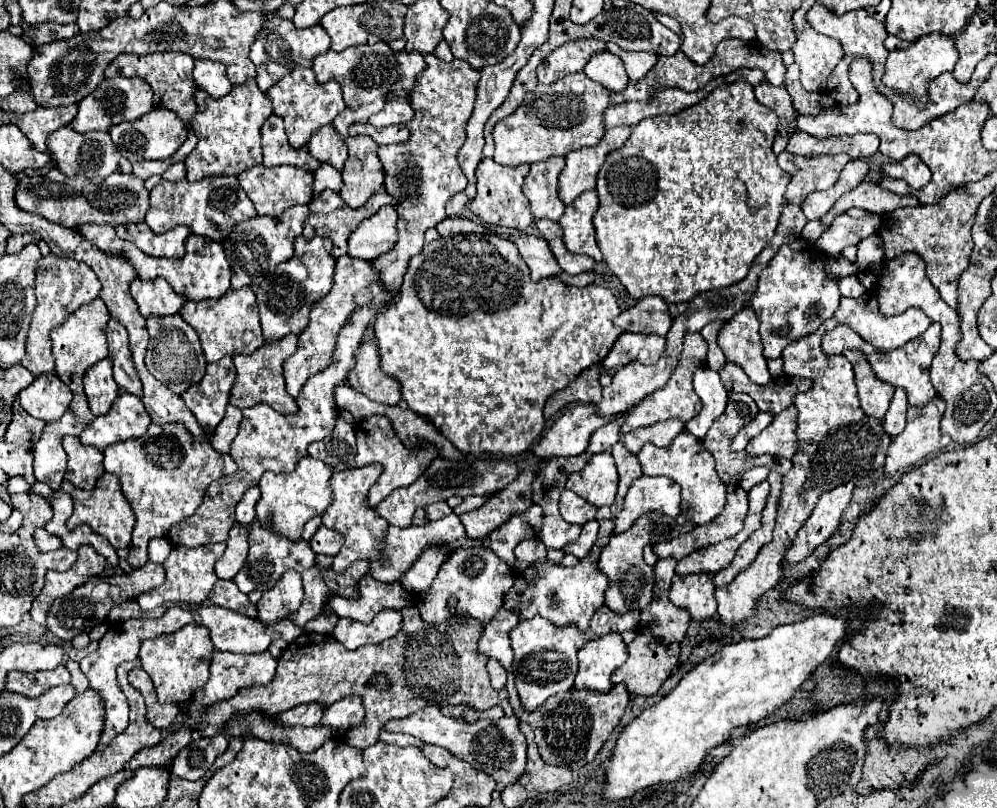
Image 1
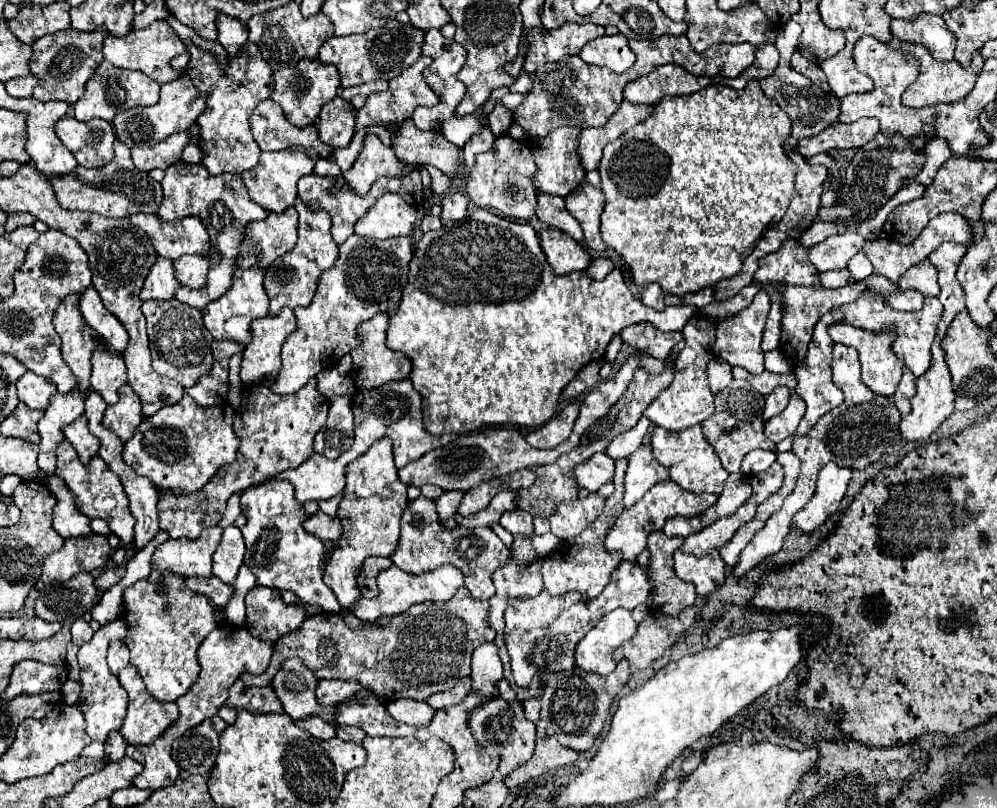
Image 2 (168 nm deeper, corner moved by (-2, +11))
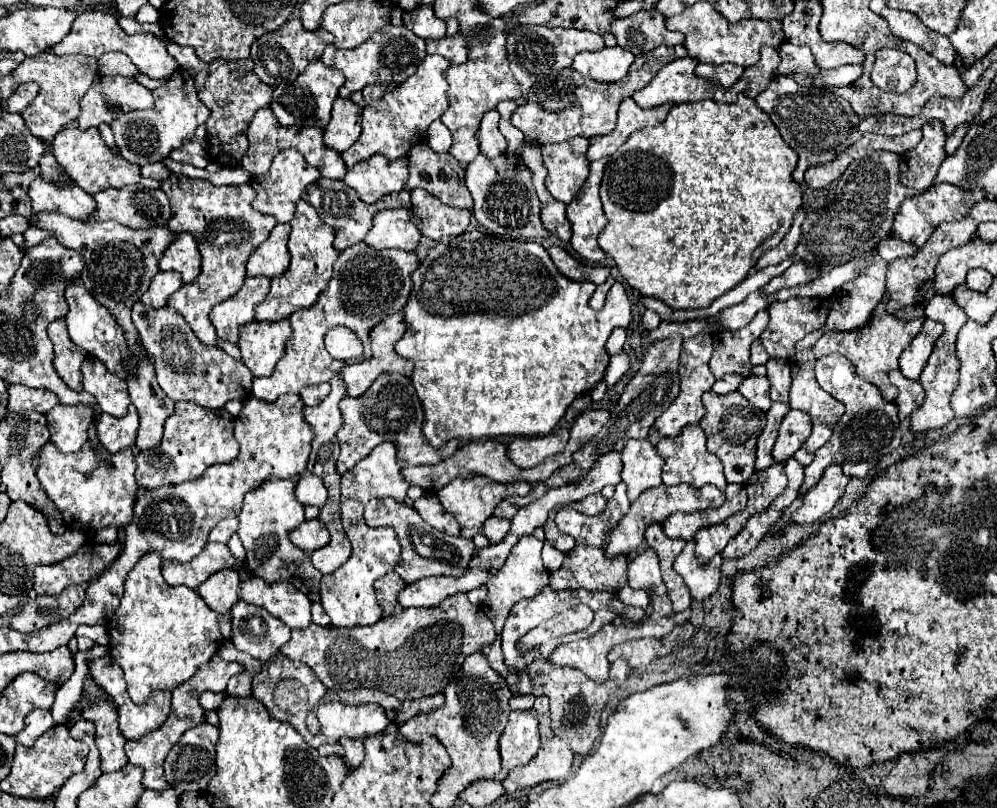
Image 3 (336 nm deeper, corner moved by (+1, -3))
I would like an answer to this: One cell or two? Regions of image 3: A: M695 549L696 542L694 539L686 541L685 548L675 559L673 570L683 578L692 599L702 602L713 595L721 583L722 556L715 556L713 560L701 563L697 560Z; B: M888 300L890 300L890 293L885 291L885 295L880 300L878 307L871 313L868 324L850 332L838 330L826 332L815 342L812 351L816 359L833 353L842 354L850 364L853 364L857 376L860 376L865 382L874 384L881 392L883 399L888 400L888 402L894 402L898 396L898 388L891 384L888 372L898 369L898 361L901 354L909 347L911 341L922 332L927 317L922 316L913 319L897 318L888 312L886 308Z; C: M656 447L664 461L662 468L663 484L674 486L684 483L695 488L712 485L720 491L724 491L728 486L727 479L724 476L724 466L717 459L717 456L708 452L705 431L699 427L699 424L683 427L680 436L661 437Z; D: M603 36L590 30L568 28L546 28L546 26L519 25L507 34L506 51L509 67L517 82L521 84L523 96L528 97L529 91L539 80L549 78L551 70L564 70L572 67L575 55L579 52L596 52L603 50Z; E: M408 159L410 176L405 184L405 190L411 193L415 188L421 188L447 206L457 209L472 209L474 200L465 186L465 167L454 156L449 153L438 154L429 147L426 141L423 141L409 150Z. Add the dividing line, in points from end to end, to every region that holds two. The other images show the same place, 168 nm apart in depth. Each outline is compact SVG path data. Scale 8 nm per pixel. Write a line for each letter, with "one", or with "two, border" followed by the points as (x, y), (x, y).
A: one
B: one
C: one
D: one
E: one

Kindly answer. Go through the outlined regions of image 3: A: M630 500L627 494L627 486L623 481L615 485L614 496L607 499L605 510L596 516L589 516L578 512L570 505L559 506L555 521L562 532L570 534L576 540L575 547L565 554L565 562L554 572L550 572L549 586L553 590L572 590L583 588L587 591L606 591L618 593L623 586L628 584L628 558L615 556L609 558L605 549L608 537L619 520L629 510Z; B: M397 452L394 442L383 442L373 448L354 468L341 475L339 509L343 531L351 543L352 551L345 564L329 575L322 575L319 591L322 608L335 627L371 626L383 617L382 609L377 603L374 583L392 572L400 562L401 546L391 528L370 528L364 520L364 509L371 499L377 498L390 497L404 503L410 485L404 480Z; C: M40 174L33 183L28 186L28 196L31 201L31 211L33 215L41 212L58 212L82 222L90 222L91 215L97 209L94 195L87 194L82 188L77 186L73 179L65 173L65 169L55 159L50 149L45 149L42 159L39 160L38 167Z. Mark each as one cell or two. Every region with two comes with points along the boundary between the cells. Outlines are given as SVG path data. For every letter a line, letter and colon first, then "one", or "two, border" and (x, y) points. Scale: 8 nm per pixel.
A: one
B: one
C: two, border (39, 177), (58, 186), (74, 184)

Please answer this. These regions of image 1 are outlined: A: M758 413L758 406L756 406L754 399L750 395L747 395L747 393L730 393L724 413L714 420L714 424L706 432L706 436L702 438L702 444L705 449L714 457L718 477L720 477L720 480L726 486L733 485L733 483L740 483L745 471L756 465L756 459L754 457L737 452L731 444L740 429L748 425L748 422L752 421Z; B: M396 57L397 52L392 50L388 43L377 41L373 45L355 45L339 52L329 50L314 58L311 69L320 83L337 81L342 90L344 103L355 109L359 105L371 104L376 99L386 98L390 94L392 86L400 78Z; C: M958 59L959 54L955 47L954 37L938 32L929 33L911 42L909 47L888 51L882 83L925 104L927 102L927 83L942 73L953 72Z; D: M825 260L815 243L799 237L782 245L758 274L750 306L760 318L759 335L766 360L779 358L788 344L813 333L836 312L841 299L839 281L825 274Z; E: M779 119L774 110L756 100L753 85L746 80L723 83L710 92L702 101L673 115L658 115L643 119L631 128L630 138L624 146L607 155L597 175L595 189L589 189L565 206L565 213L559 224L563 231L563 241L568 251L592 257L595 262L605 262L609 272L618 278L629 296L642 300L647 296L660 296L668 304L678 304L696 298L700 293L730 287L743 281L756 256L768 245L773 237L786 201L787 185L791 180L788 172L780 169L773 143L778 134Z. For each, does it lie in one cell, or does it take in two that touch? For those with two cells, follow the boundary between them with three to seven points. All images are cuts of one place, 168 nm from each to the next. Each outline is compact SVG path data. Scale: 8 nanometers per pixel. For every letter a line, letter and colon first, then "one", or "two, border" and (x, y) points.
A: one
B: one
C: one
D: one
E: two, border (595, 188), (598, 205), (593, 213), (592, 224), (594, 238), (603, 261)

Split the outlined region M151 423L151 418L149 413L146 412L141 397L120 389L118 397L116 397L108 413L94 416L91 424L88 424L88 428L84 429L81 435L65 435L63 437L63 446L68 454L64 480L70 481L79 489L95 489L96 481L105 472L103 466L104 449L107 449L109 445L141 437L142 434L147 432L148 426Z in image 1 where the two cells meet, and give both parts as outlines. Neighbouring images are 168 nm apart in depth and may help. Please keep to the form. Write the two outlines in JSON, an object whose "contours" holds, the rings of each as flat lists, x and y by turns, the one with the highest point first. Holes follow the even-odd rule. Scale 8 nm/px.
{"contours":[[[120,389,108,413,94,416,79,438,103,452,109,445,141,437,151,423,141,397]],[[65,435,63,446,68,454,64,480,70,481,79,489,95,489,96,481,103,475,103,452,96,447,84,445,79,436]]]}

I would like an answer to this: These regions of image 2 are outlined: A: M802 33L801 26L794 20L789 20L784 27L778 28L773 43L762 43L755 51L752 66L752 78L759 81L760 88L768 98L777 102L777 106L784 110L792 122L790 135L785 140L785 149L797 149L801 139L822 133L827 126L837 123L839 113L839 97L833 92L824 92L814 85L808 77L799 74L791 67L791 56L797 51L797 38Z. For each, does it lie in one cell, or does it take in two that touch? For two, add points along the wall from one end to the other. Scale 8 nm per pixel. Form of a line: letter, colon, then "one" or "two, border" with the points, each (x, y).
A: two, border (774, 42), (778, 52), (778, 63), (772, 73), (759, 81)

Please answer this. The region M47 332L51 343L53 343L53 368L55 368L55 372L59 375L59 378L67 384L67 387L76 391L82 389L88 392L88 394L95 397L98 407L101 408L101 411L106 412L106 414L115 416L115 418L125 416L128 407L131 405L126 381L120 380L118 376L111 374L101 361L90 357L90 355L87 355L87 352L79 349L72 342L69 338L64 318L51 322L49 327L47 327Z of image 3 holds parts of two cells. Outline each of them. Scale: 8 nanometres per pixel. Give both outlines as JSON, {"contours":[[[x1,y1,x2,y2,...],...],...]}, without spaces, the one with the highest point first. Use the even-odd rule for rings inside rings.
{"contours":[[[59,318,49,324,47,332,53,343,53,368,59,378,68,388,80,391,82,389,80,366,90,358,83,349,79,349,69,338,64,318]],[[93,357,83,362,80,374,82,390,95,397,101,411,115,418,125,416,131,405,126,381,111,374,101,361]]]}

